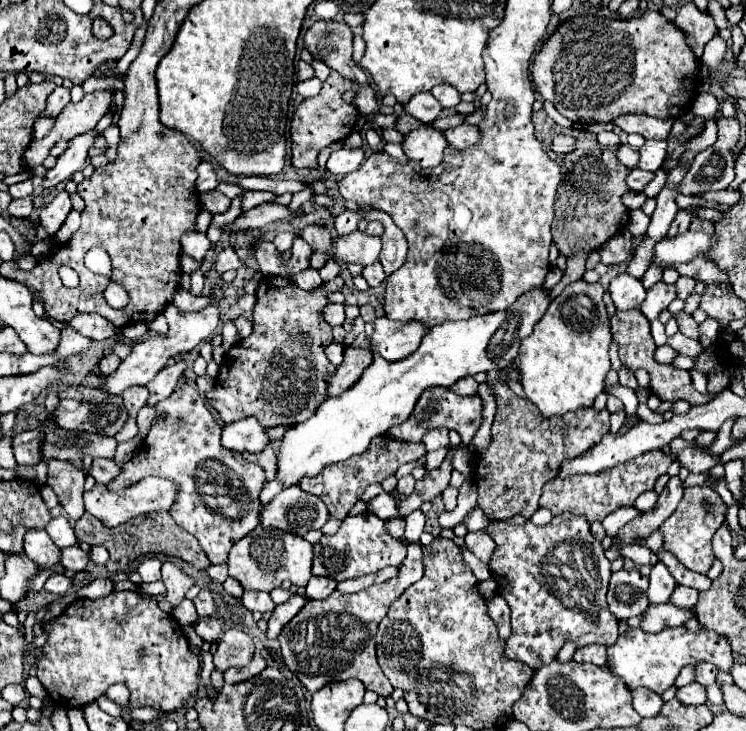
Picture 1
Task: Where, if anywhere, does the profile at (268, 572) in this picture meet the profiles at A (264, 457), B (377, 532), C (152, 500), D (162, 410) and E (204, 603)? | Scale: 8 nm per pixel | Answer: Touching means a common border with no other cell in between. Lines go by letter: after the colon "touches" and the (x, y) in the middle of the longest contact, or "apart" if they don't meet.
A: apart
B: touches (312, 561)
C: apart
D: touches (238, 540)
E: apart

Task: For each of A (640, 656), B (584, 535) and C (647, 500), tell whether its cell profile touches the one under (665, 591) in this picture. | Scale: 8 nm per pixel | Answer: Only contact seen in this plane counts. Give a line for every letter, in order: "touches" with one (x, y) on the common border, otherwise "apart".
A: apart
B: apart
C: apart

